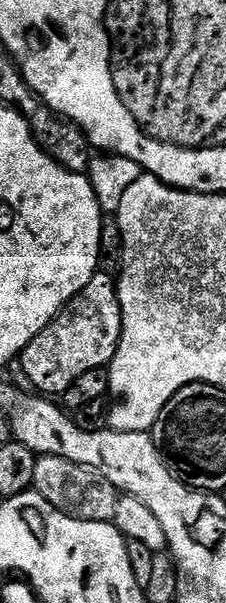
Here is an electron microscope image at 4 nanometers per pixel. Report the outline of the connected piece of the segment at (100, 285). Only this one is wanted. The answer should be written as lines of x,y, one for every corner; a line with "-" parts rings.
97,273
48,322
46,329
42,329
38,333
38,337
34,337
34,341
30,341
30,345
26,345
26,349
21,351
18,356
18,364
20,363
21,369
24,370
25,377
37,387
33,387
37,392
43,393
48,397
60,397
63,396
66,389
70,389
70,385
74,385
74,381
78,377
82,377
82,373
86,373
90,369
98,369
99,367
107,368
112,362
112,358
116,352
116,346
121,337
122,305
118,305
116,279
113,276
104,275
104,273

